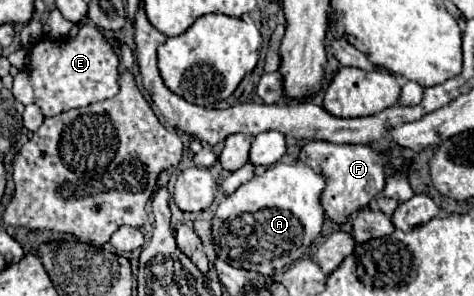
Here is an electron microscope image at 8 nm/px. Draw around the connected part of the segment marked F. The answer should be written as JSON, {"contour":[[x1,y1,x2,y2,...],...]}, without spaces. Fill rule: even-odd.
{"contour":[[309,140,301,148,299,158,315,172,325,176,327,186,321,194,321,206,325,216,335,224,343,224,351,214,365,208,385,188,385,160,367,144,333,144,325,140]]}

